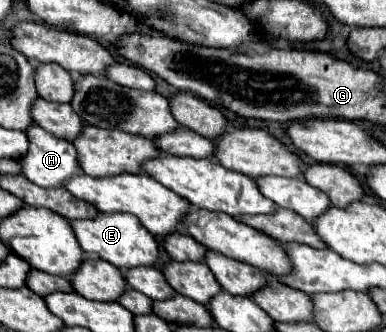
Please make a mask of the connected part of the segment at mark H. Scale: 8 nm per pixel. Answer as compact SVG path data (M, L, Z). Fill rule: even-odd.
M30 126L26 130L30 140L30 152L18 158L22 164L22 174L44 188L58 188L64 180L82 174L76 162L76 150L68 140L62 140L40 126Z

